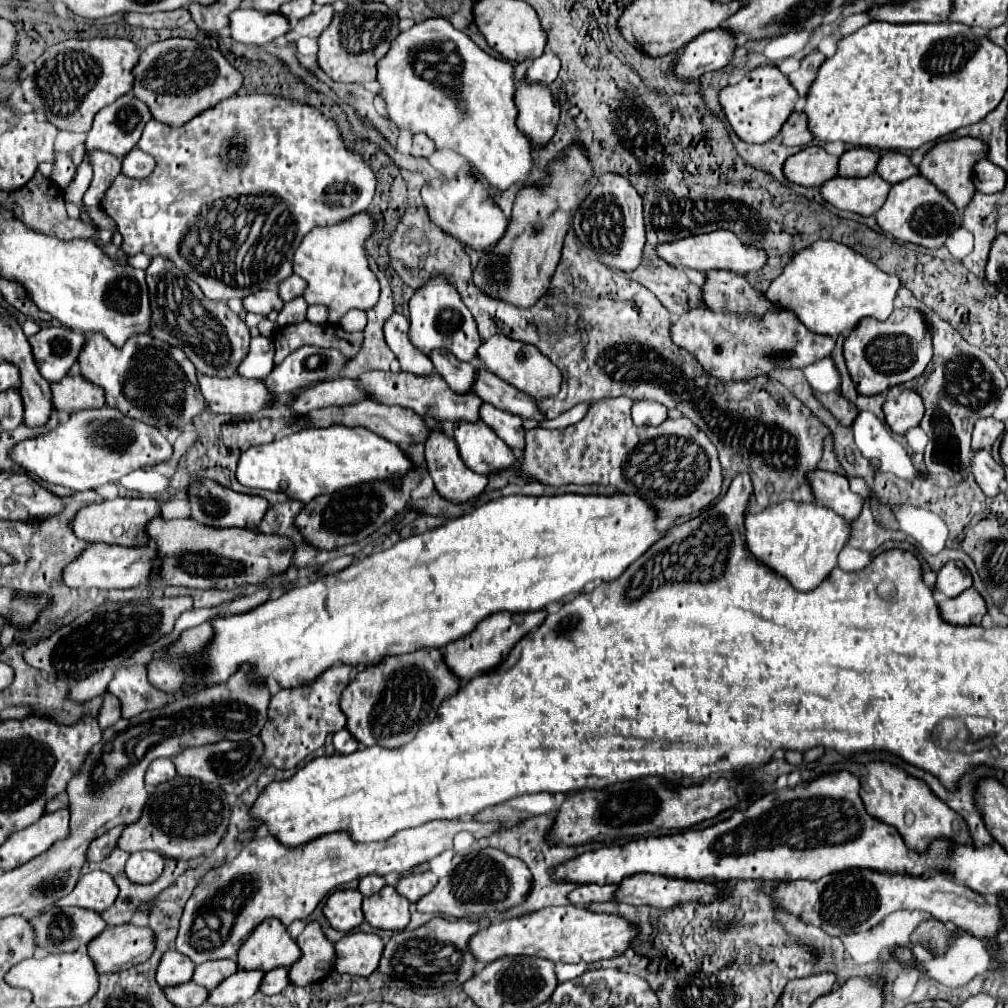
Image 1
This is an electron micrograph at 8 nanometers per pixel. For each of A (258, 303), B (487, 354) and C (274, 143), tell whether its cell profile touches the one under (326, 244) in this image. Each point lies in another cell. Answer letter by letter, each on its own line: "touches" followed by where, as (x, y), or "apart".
A: apart
B: apart
C: touches (320, 227)

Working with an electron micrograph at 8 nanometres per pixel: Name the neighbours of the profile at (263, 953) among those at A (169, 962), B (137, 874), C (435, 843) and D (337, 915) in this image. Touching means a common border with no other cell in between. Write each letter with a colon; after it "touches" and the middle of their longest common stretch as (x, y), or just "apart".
A: apart
B: apart
C: touches (255, 927)
D: apart

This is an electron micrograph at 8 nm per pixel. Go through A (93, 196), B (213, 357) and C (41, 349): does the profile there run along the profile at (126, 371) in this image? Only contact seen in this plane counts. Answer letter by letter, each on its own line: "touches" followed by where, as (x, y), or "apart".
A: apart
B: touches (177, 348)
C: touches (83, 347)

